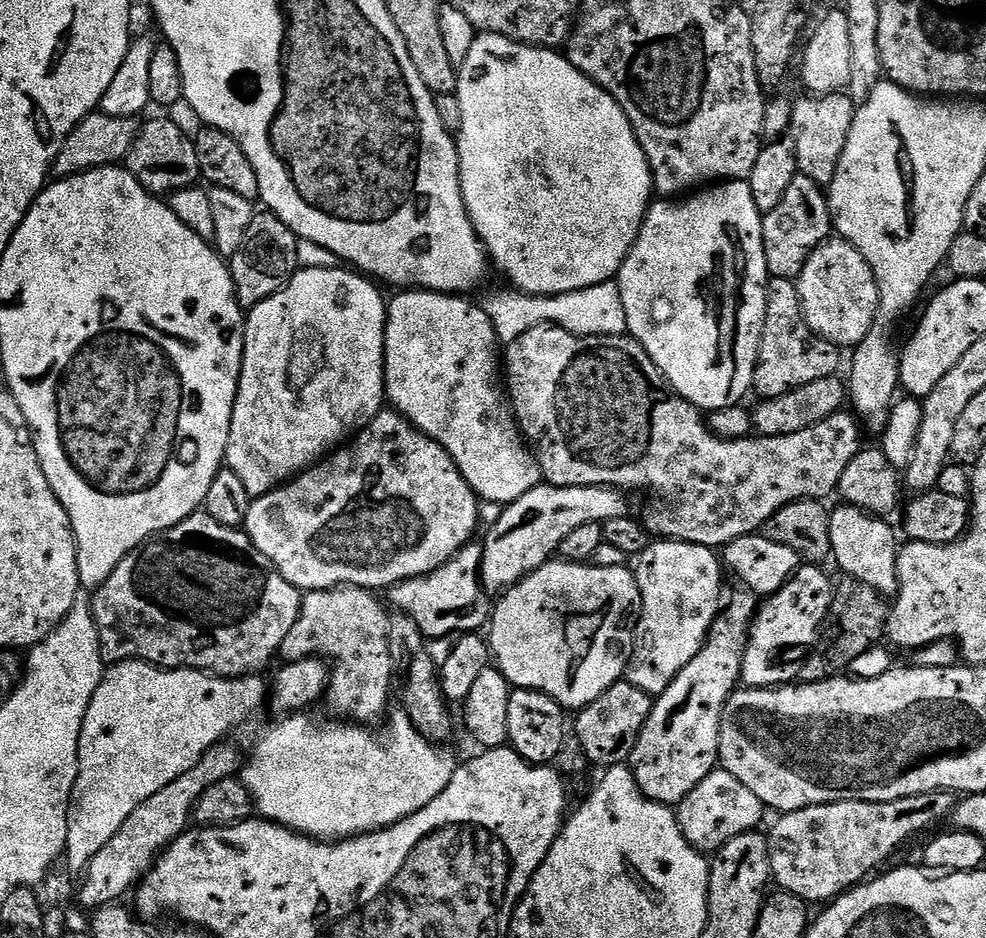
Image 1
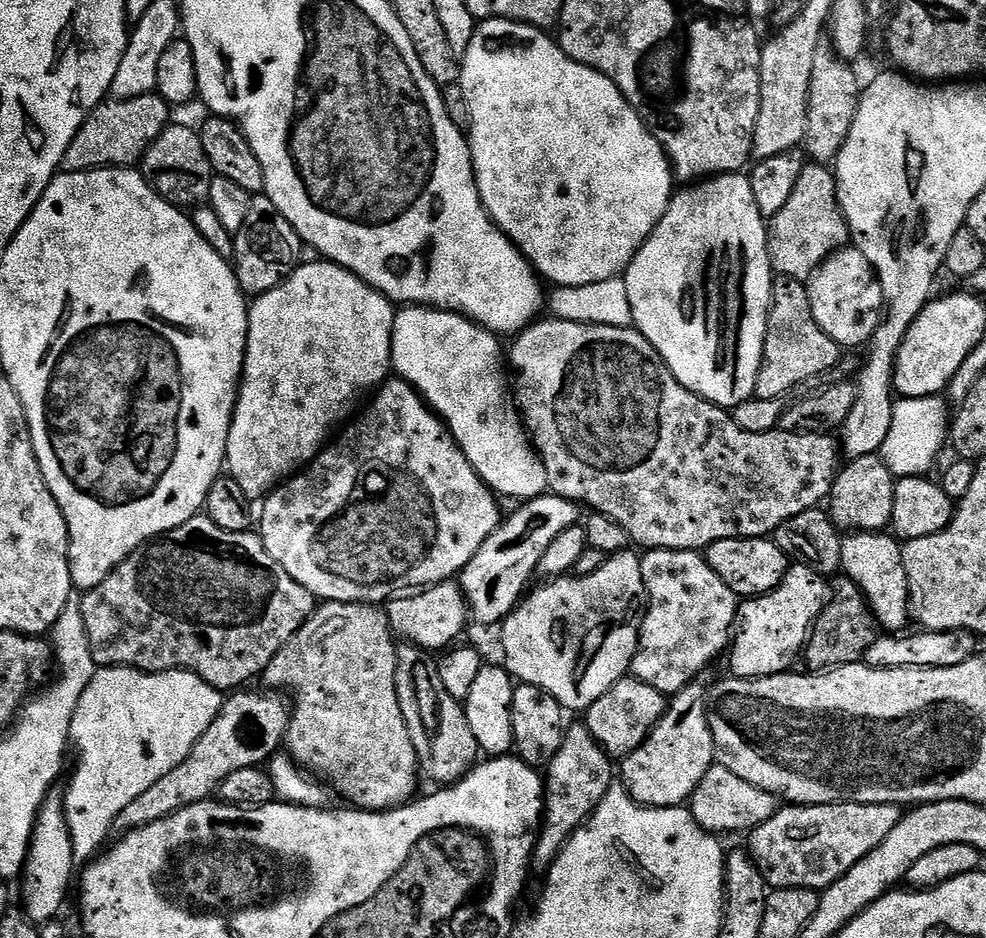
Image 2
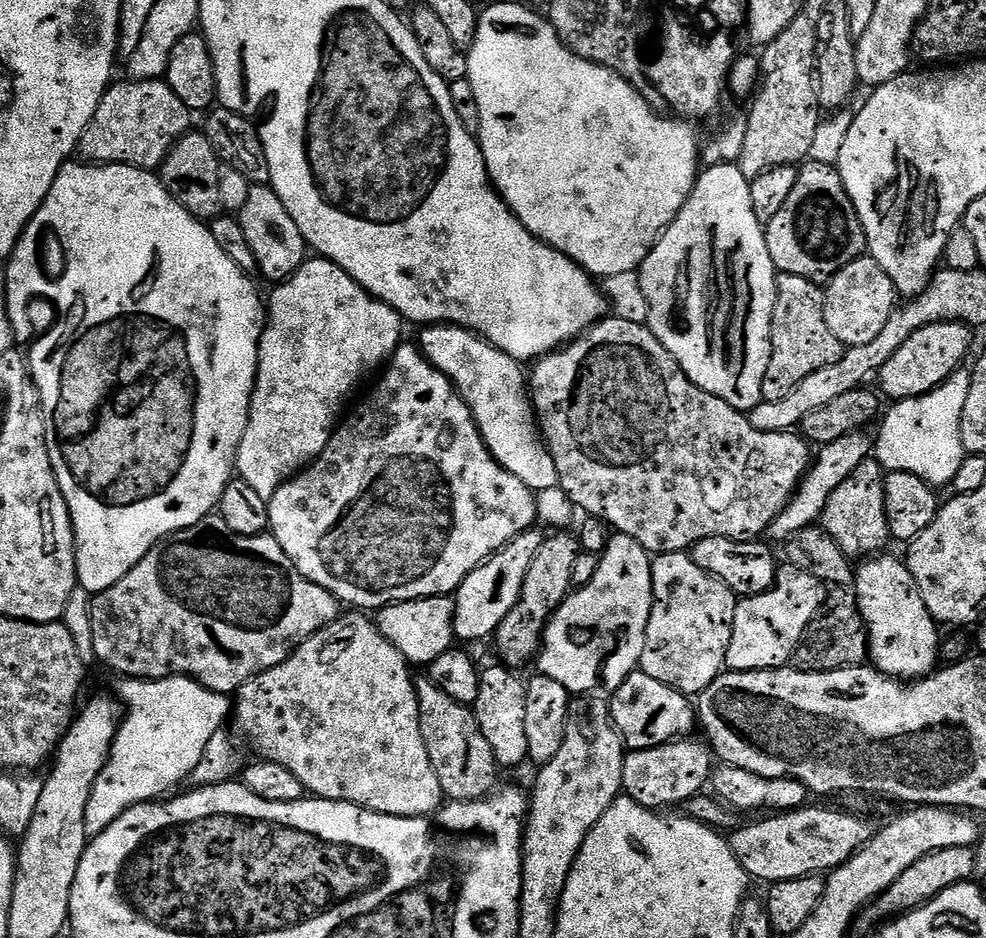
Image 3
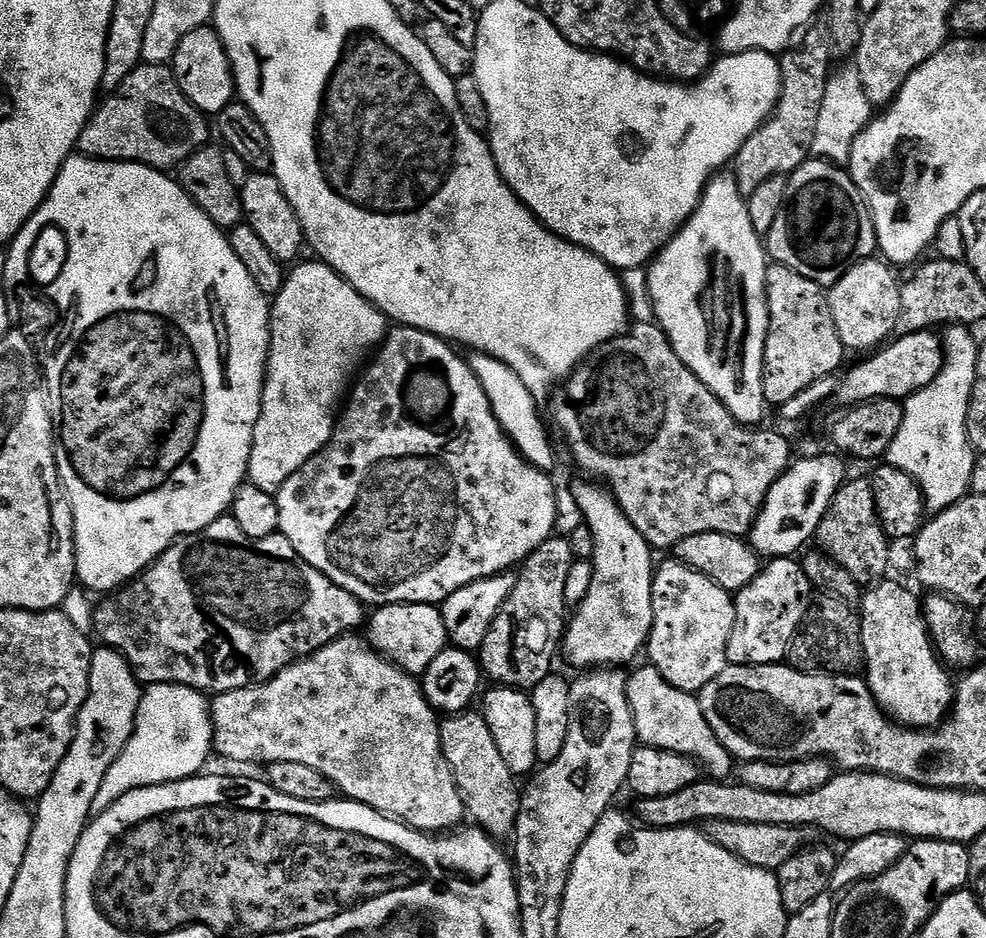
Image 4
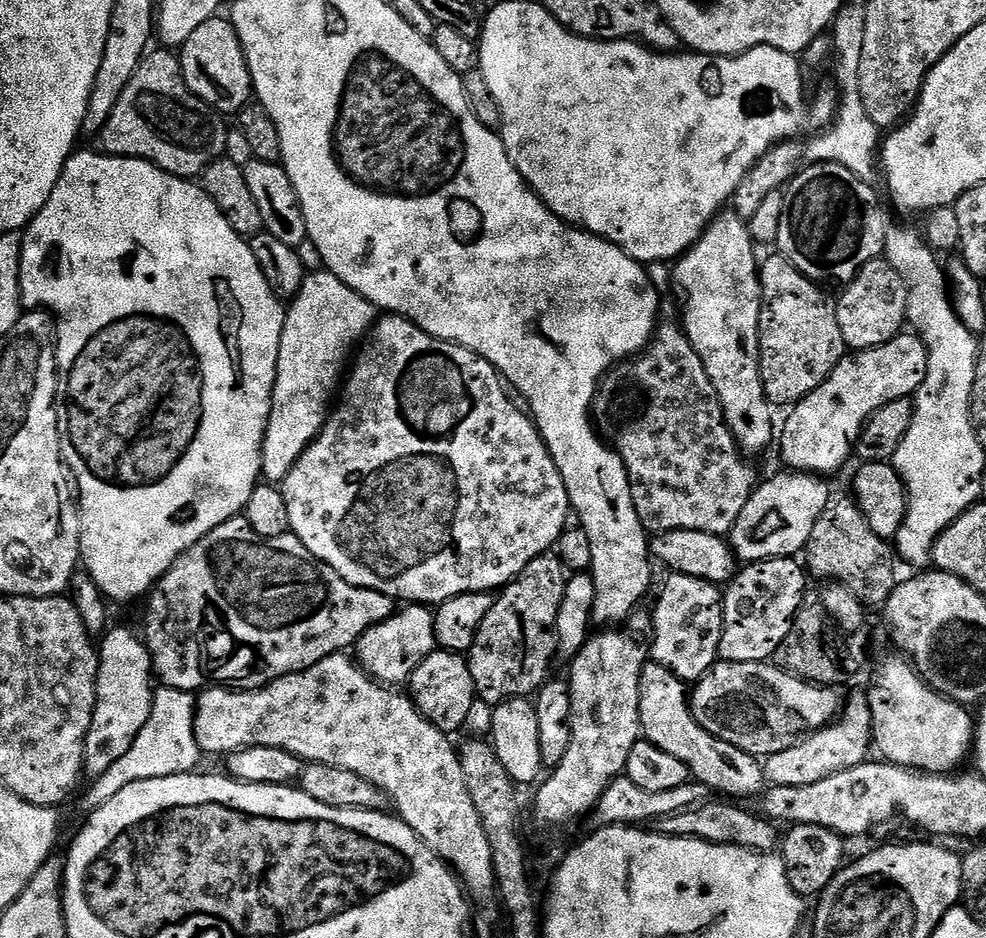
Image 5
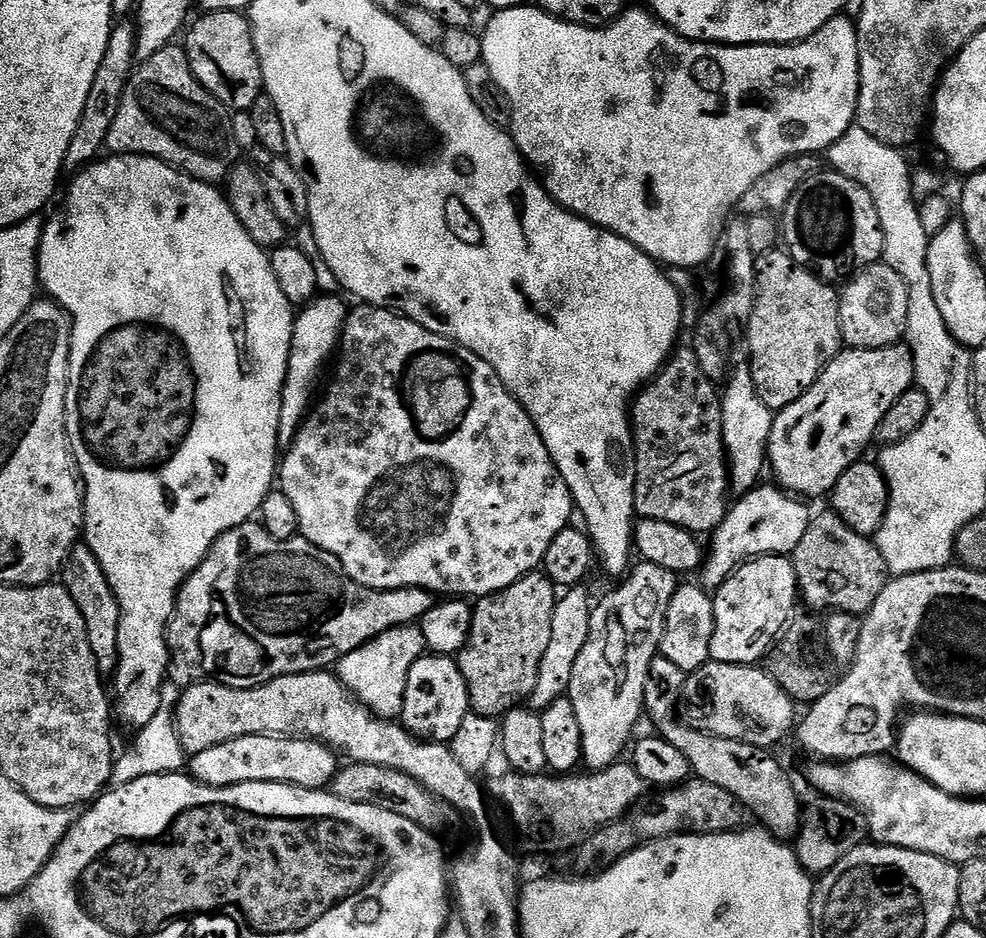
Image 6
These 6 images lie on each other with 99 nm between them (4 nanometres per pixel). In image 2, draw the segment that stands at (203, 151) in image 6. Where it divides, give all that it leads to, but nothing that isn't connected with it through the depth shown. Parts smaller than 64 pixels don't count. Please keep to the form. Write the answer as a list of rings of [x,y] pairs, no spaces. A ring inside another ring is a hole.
[[[139,96],[129,100],[109,99],[99,104],[78,130],[74,142],[64,155],[65,172],[87,172],[89,168],[105,166],[132,166],[144,159],[146,150],[164,132],[170,123],[170,106],[159,96]]]

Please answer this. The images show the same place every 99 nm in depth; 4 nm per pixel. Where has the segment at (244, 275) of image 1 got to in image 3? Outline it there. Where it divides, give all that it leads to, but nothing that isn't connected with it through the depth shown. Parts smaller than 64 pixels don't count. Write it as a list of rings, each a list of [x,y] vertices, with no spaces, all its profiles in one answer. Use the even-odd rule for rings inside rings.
[[[253,186],[246,198],[246,206],[242,206],[238,213],[238,219],[242,226],[242,234],[246,234],[246,242],[250,242],[250,250],[254,250],[259,275],[264,275],[268,280],[283,282],[289,280],[304,265],[306,245],[302,238],[302,230],[298,230],[298,222],[290,218],[290,210],[282,206],[282,198],[278,198],[271,186]]]

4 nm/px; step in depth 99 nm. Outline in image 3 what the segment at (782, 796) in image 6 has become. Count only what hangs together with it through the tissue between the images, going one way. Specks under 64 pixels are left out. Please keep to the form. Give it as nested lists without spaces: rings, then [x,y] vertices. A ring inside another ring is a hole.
[[[639,670],[629,674],[626,682],[611,693],[610,707],[612,725],[624,741],[625,749],[633,752],[671,744],[673,740],[687,737],[691,733],[688,731],[698,724],[698,712],[689,697]]]

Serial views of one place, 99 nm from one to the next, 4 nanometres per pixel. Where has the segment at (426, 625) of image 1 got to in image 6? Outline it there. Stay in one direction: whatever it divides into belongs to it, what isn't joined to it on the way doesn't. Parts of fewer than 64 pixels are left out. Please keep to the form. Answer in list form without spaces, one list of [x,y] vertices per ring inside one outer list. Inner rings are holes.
[[[419,623],[403,624],[378,634],[358,650],[340,659],[338,675],[357,701],[365,704],[377,716],[396,718],[404,705],[406,678],[410,678],[410,666],[425,655],[426,645]]]

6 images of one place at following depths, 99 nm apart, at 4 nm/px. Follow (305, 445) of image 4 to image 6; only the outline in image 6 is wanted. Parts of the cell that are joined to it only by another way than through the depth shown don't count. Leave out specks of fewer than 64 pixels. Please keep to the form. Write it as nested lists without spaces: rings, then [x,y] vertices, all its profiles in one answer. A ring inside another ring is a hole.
[[[317,295],[316,299],[299,309],[290,342],[290,362],[286,374],[286,386],[282,390],[282,418],[278,418],[278,442],[281,446],[291,444],[300,425],[304,423],[313,403],[316,375],[324,368],[324,363],[337,351],[340,336],[344,333],[344,320],[349,309],[336,296]]]

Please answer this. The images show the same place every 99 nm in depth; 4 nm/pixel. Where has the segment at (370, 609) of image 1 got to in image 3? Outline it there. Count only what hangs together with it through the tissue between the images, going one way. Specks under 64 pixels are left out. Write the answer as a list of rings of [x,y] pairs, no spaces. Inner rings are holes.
[[[352,610],[342,614],[334,622],[330,622],[322,630],[318,630],[306,642],[296,647],[290,658],[262,674],[252,676],[235,693],[236,700],[236,728],[256,747],[255,755],[262,760],[278,762],[278,766],[286,766],[298,782],[302,782],[305,793],[322,800],[341,800],[357,804],[359,808],[368,808],[371,812],[381,812],[387,816],[426,816],[431,817],[440,811],[446,797],[439,785],[438,774],[431,765],[430,755],[427,753],[426,742],[423,741],[422,726],[419,725],[419,698],[416,693],[416,680],[412,676],[413,669],[407,658],[390,641],[380,633],[378,627],[367,615]]]

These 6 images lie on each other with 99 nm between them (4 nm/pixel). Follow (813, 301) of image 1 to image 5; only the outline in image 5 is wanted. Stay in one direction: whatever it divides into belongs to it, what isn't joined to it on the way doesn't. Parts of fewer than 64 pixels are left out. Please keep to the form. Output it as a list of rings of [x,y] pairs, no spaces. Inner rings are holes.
[[[887,259],[870,261],[841,292],[844,293],[836,300],[836,313],[849,349],[877,348],[901,335],[900,327],[905,327],[908,315],[908,288]]]

